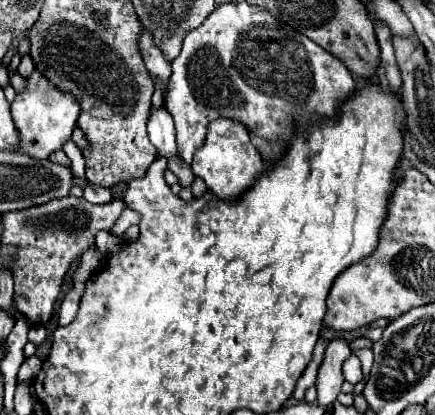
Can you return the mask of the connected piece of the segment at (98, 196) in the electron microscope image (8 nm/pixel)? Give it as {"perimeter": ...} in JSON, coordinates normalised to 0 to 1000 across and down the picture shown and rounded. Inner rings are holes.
{"perimeter":[[[202,443],[193,453],[193,477],[211,492],[244,492],[257,482],[257,463],[248,453],[234,453],[234,448],[216,448],[216,443]]]}

